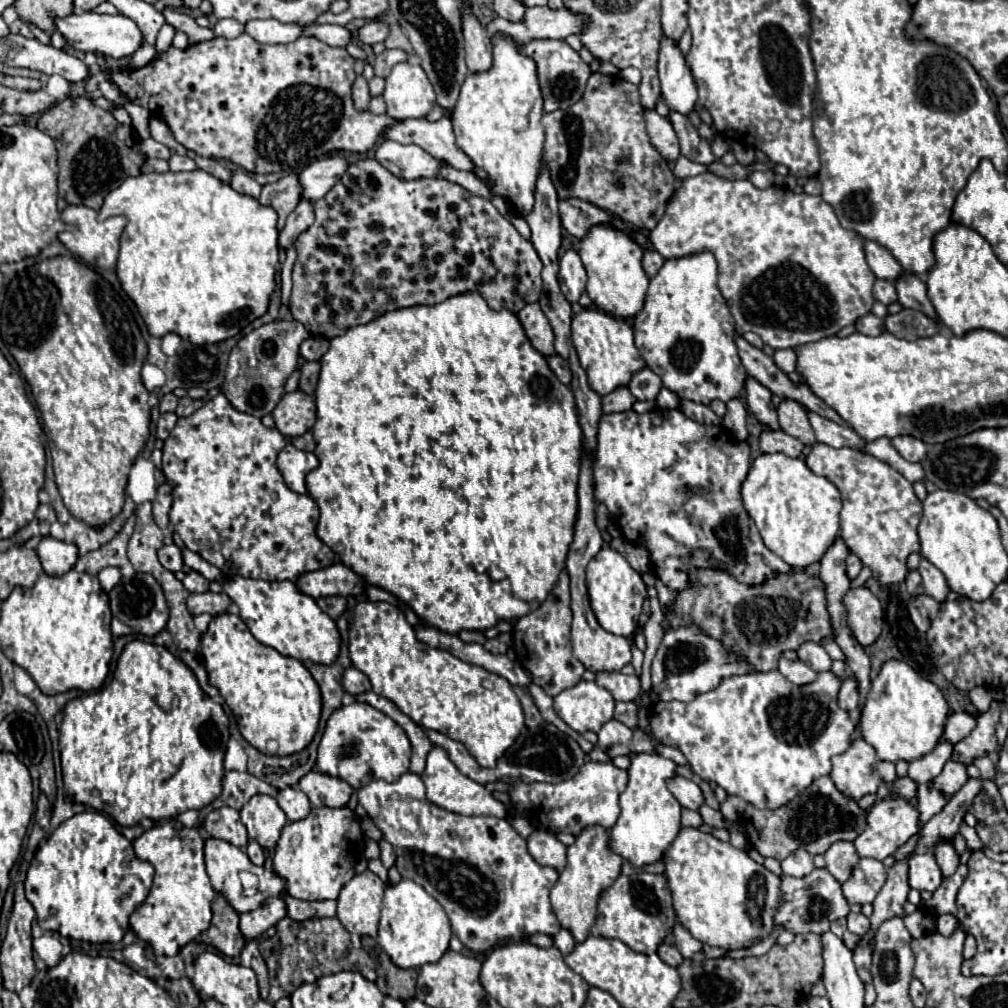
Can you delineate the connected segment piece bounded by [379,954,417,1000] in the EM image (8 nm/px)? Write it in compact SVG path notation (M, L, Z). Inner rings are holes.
M385 954L379 956L379 962L385 970L385 976L387 976L387 994L391 998L397 998L397 1000L409 1000L415 996L415 982L417 982L417 970L409 968L399 968L395 966Z

